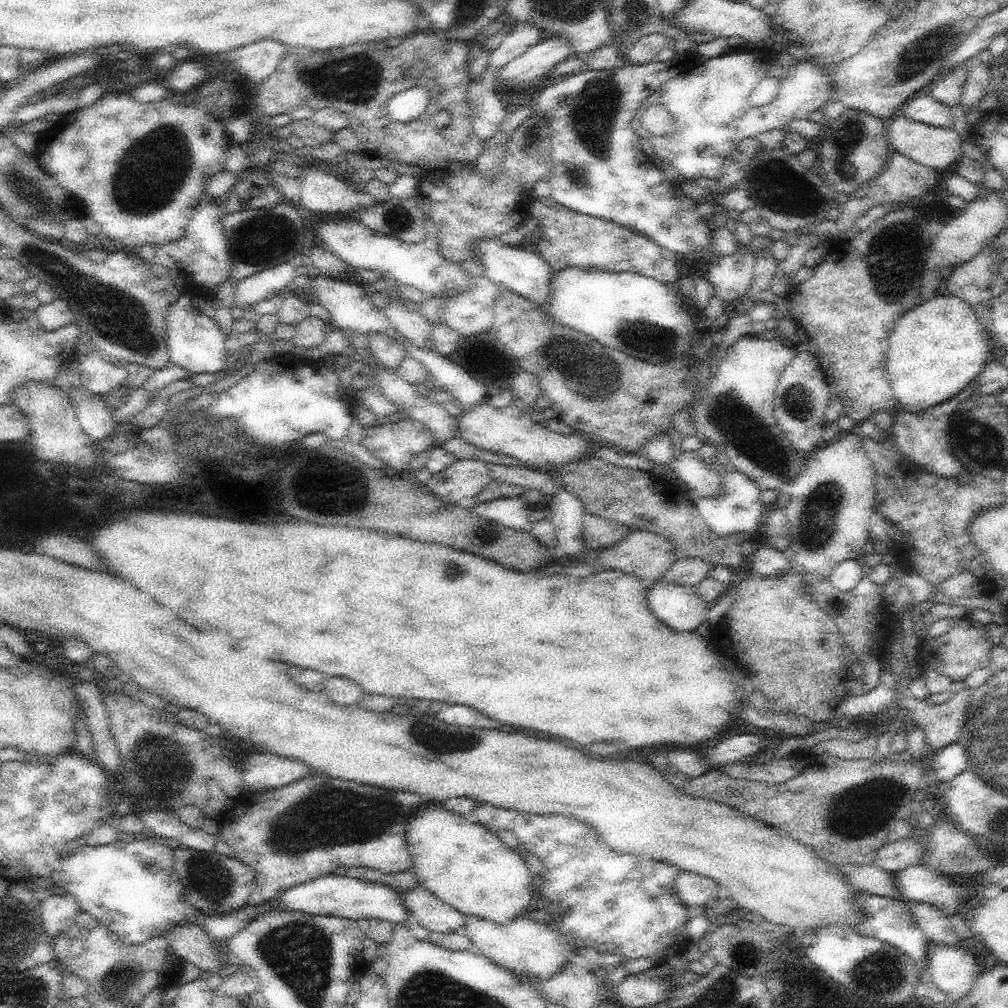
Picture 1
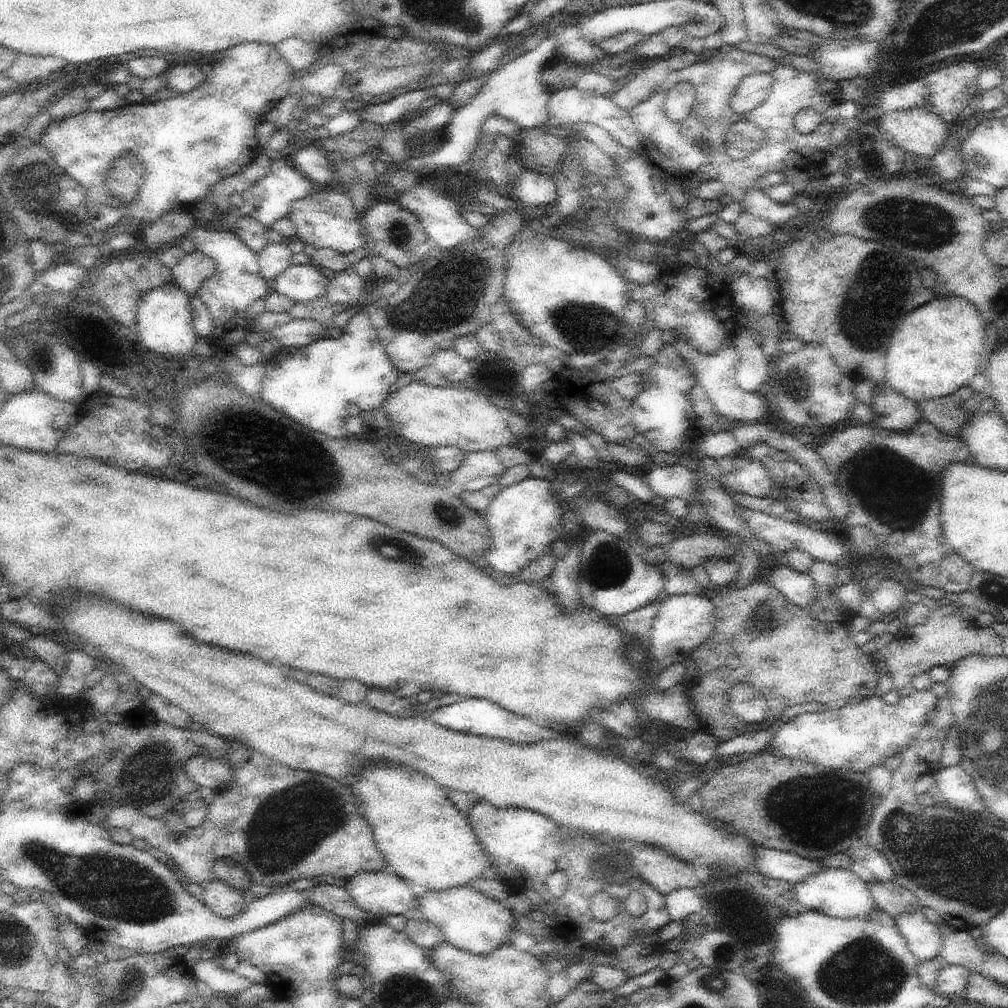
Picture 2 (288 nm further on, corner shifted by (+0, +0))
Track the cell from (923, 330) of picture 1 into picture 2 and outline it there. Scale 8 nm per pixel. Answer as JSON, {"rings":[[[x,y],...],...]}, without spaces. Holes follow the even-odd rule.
{"rings":[[[955,296],[935,298],[909,312],[899,328],[891,334],[885,356],[883,386],[893,388],[899,396],[913,400],[915,404],[951,396],[959,388],[969,386],[979,374],[977,366],[985,336],[987,326],[973,304]]]}

